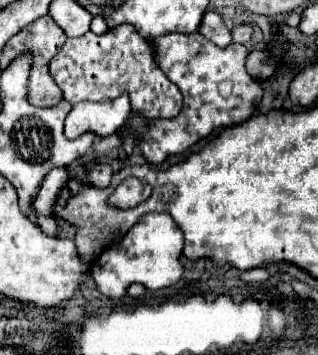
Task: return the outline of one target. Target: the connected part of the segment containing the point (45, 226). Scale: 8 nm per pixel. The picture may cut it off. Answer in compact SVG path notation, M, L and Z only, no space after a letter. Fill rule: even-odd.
M37 216L37 224L41 226L43 234L51 236L51 238L59 238L59 226L57 226L57 220L55 218L49 218L49 216Z

